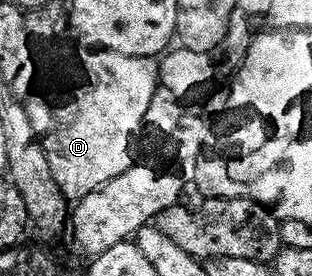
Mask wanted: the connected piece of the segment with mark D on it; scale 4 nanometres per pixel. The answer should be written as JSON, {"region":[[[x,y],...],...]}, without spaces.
{"region":[[[99,48],[81,51],[73,58],[54,63],[52,71],[45,78],[43,75],[38,89],[26,102],[30,122],[34,124],[36,135],[44,146],[46,160],[50,160],[50,168],[54,171],[54,180],[58,180],[58,188],[62,188],[69,200],[86,197],[132,166],[132,149],[136,146],[136,138],[138,142],[141,137],[146,108],[160,80],[160,63],[156,58],[126,56]]]}

